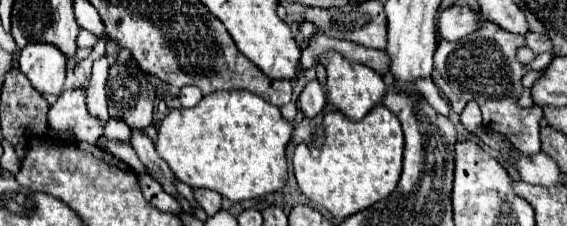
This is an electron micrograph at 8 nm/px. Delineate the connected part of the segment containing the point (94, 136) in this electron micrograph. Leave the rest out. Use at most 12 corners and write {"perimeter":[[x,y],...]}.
{"perimeter":[[85,89],[63,91],[49,127],[95,145],[105,123],[89,113]]}

